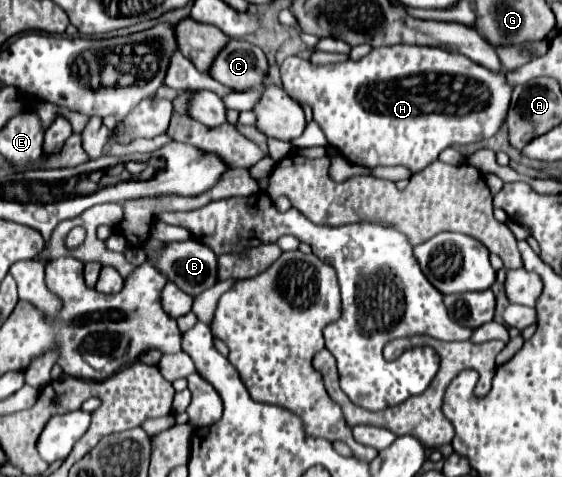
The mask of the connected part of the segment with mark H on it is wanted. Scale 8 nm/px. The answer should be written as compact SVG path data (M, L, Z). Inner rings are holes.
M392 45L392 47L376 47L372 49L366 57L352 61L346 59L344 63L334 63L334 65L314 65L308 59L302 57L288 57L282 63L282 83L284 83L284 91L296 99L296 101L304 101L312 107L314 111L314 121L320 125L320 129L324 131L328 143L332 147L336 147L348 161L356 163L356 165L366 165L366 167L390 167L390 165L404 165L408 167L412 173L422 171L428 163L432 163L446 147L454 147L454 145L466 145L466 143L474 143L480 139L488 139L492 137L500 125L506 119L506 111L508 111L508 103L510 103L510 95L512 95L512 87L506 83L504 73L494 73L490 69L484 69L482 65L470 61L464 55L456 55L456 53L448 53L444 49L438 47L420 47L420 45Z

